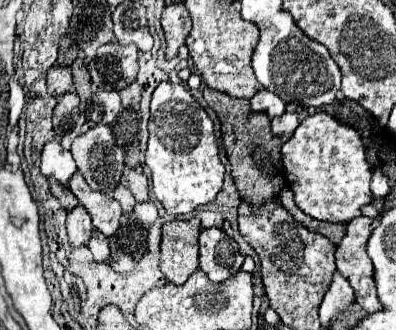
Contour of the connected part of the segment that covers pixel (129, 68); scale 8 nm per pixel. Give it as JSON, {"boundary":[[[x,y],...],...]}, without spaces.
{"boundary":[[[108,43],[104,47],[98,49],[98,55],[94,61],[90,61],[88,65],[88,71],[90,71],[90,77],[92,77],[92,83],[98,87],[98,89],[104,89],[104,91],[122,91],[126,89],[138,75],[138,49],[134,45],[118,45],[118,43]]]}

